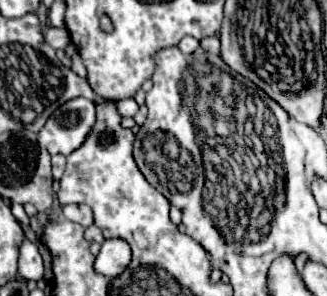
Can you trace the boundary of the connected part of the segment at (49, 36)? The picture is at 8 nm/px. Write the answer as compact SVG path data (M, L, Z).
M47 27L43 31L45 41L53 47L53 49L65 49L71 41L69 41L69 33L65 29L55 29L55 27Z

